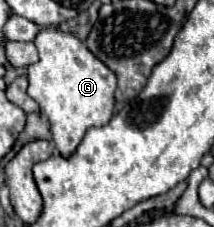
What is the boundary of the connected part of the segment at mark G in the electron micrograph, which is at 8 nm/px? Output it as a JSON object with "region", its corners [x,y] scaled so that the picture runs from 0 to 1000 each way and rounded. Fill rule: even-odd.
{"region":[[[262,119],[196,128],[168,163],[168,216],[187,260],[131,295],[131,419],[187,463],[187,489],[234,533],[234,586],[252,612],[262,656],[290,674],[290,692],[327,692],[355,648],[374,639],[393,586],[411,559],[467,559],[495,551],[533,498],[533,401],[542,401],[542,330],[449,251],[421,233],[421,216],[393,198],[393,181],[355,172],[327,145],[290,145]]]}

